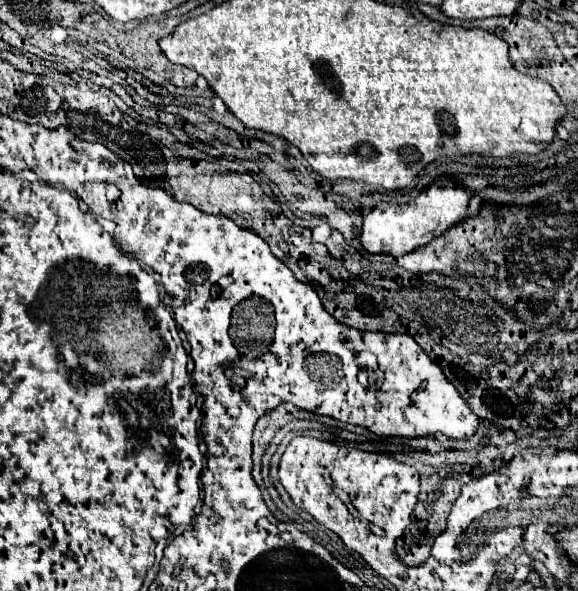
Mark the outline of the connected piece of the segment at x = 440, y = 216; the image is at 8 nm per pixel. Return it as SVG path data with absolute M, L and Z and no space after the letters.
M429 185L415 201L405 203L405 205L389 205L383 203L379 207L373 207L363 221L363 233L361 233L361 245L369 253L387 253L393 257L401 257L441 233L445 233L451 225L459 223L469 209L469 189L459 187L459 185Z

